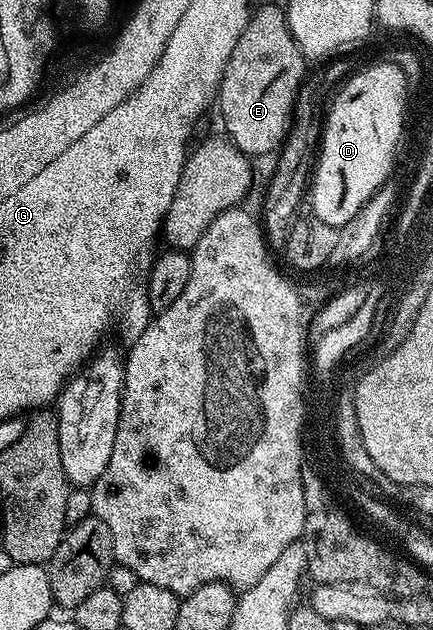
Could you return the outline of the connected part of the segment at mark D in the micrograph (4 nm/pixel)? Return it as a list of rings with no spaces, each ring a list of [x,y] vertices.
[[[389,63],[381,64],[382,65],[372,65],[369,69],[362,70],[361,73],[357,73],[357,71],[353,72],[351,76],[343,82],[342,88],[344,87],[344,90],[342,90],[340,94],[337,92],[335,96],[331,98],[330,108],[327,110],[326,120],[323,122],[322,140],[318,146],[318,160],[314,165],[314,176],[310,181],[310,201],[312,197],[310,208],[313,213],[318,215],[318,219],[322,219],[322,223],[330,223],[331,225],[339,227],[347,223],[348,220],[353,219],[359,209],[374,196],[376,190],[379,189],[385,181],[389,180],[391,173],[388,172],[392,169],[392,161],[395,162],[397,160],[397,150],[393,146],[393,141],[395,141],[394,134],[402,132],[408,87],[404,79],[404,73],[398,66]]]

